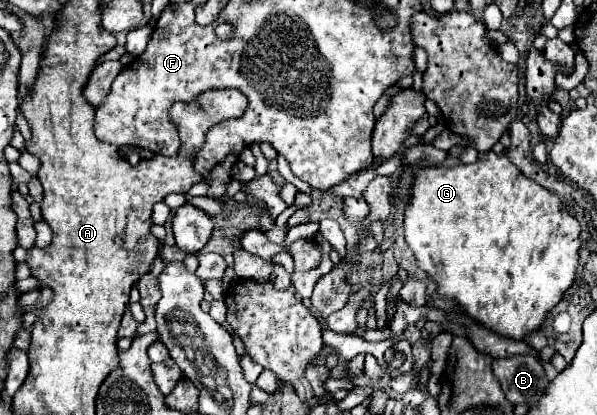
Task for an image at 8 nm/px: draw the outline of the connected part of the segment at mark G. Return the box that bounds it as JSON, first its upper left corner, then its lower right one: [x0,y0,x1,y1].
[405,152,581,340]

